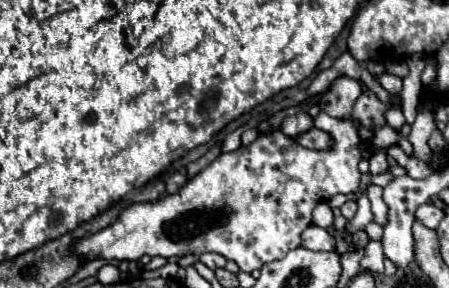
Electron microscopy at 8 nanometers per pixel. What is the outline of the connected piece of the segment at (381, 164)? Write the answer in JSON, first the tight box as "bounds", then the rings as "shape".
{"bounds":[370,147,388,175],"shape":[[[374,147],[372,151],[372,157],[370,157],[370,173],[376,175],[376,173],[382,173],[388,169],[388,163],[386,163],[386,151],[382,147]]]}

